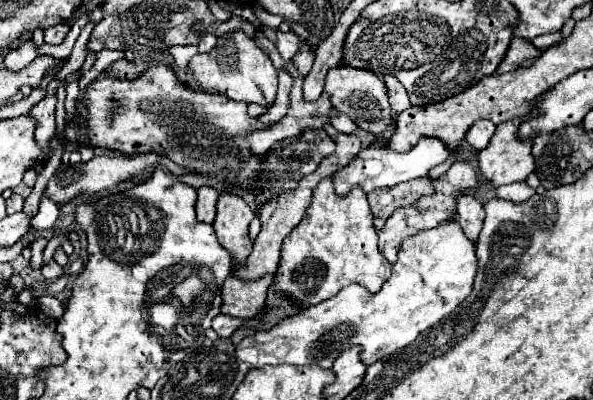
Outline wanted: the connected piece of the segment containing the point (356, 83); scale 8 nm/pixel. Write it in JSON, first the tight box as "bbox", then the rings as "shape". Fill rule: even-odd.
{"bbox":[324,66,396,136],"shape":[[[338,66],[328,72],[324,90],[332,98],[332,106],[344,114],[348,114],[362,130],[378,136],[390,128],[390,124],[396,120],[392,116],[392,108],[388,102],[388,88],[386,84],[372,74],[370,70],[360,70],[352,66]]]}

